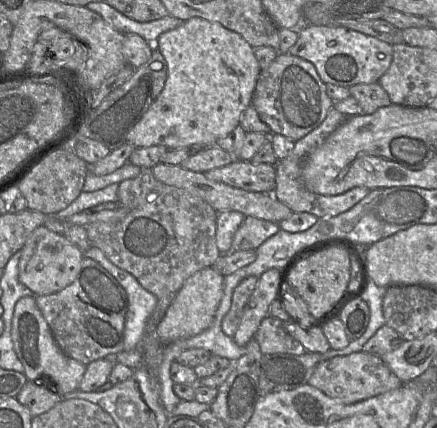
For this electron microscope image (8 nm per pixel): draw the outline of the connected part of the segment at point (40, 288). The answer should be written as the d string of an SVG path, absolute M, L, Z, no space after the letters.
M44 226L36 228L21 249L18 265L18 281L36 296L56 293L70 285L77 277L83 253L64 235L59 235Z

